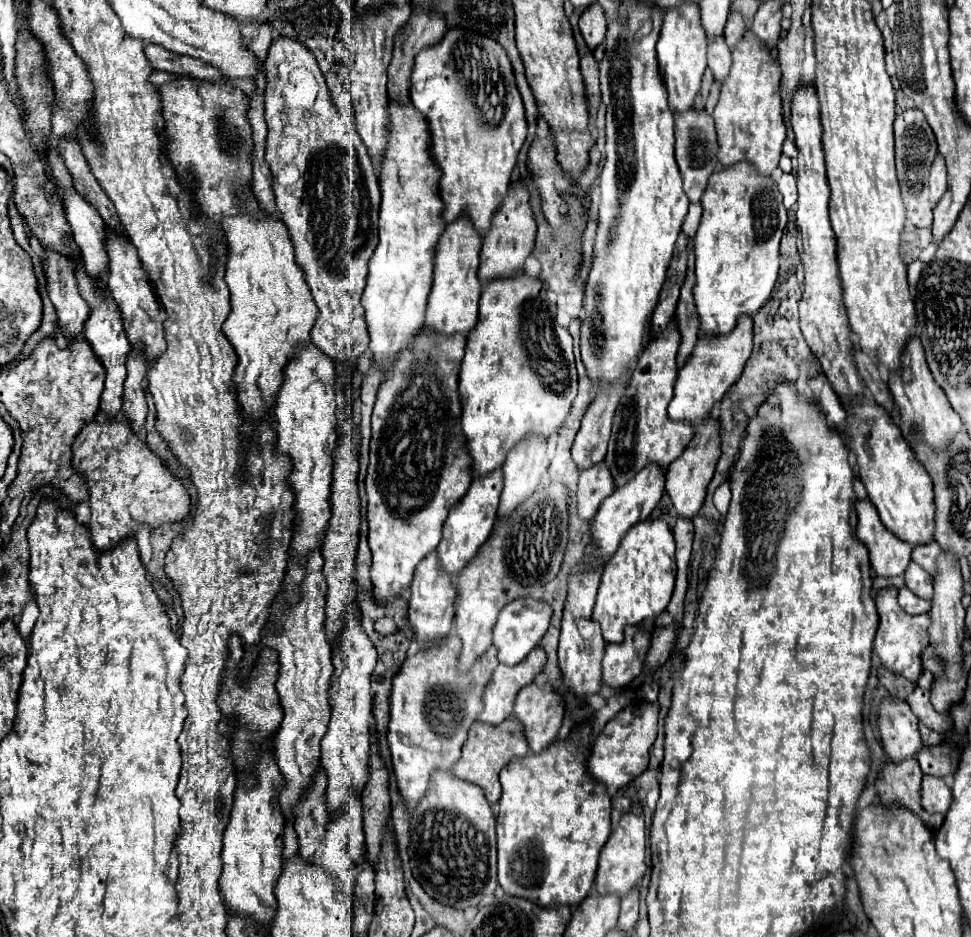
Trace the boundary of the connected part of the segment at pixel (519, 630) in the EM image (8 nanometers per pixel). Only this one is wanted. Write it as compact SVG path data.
M516 598L508 606L504 606L494 626L494 644L498 646L498 660L508 666L522 662L528 656L528 652L540 644L542 636L550 626L550 616L552 616L552 608L544 600Z

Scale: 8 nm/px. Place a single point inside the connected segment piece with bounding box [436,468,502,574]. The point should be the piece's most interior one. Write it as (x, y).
(469, 525)

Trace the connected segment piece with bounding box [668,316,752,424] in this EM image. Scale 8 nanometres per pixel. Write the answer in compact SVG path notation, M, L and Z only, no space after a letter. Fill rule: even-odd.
M740 316L740 324L732 336L720 336L720 340L696 340L696 346L686 360L686 364L678 370L678 380L674 384L674 398L668 406L668 414L672 420L702 420L712 412L712 408L720 402L724 392L738 380L742 368L752 352L752 316Z

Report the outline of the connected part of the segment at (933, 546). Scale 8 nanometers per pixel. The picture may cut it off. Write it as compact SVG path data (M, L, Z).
M932 540L928 546L914 546L912 548L912 560L920 566L924 566L932 576L934 576L934 566L936 566L936 556L942 552L942 548Z

